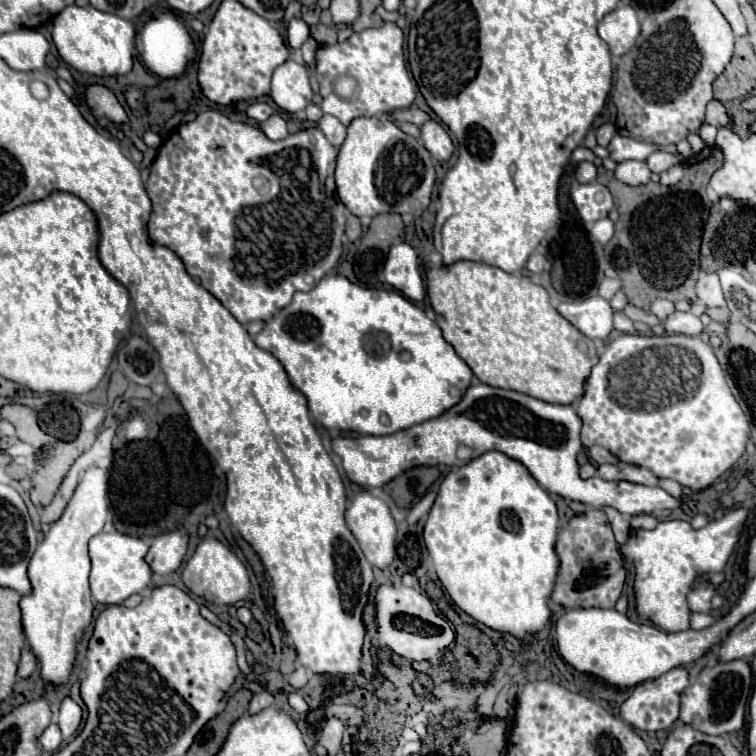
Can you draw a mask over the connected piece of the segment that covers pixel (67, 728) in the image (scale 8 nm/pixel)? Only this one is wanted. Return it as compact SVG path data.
M65 697L63 703L61 703L59 721L57 721L57 725L61 727L61 733L63 733L63 739L65 739L65 741L69 741L69 739L75 735L75 731L77 731L79 725L81 725L81 719L83 719L81 707L79 707L73 699Z

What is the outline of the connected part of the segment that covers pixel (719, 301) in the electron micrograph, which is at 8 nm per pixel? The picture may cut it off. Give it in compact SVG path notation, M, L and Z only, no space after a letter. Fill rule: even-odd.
M701 273L699 281L697 281L697 297L707 307L721 307L721 305L725 305L717 273Z

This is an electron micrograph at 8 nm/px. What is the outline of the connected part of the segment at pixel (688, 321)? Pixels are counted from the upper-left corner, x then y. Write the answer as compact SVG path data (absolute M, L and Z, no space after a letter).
M675 311L667 319L661 321L665 333L683 333L683 335L699 335L703 333L703 323L693 313L681 313Z

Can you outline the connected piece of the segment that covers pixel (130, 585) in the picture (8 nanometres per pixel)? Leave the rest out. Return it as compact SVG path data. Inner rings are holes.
M119 531L113 533L99 533L89 541L89 555L91 555L91 593L93 599L103 605L117 605L123 603L127 597L135 593L143 593L145 587L153 583L151 567L145 561L149 543L141 537L123 535Z

